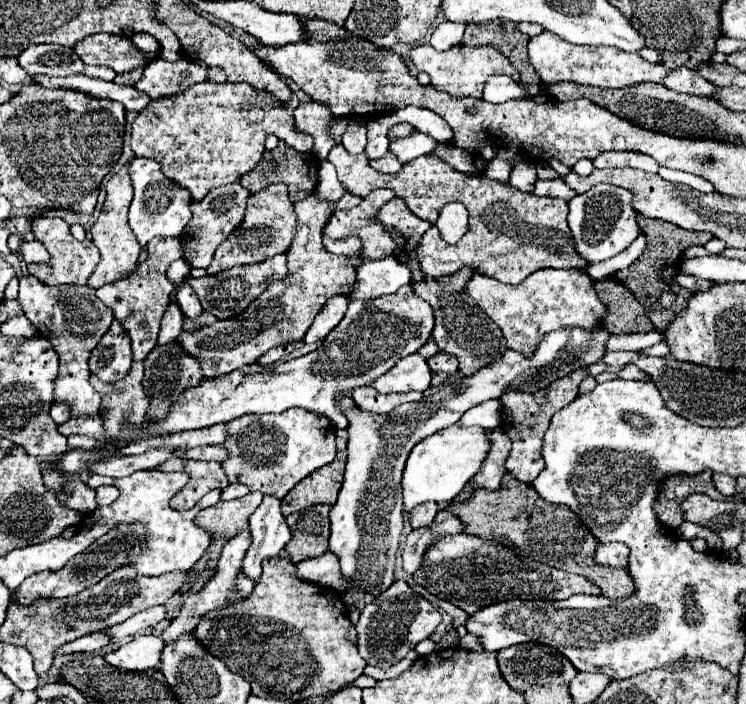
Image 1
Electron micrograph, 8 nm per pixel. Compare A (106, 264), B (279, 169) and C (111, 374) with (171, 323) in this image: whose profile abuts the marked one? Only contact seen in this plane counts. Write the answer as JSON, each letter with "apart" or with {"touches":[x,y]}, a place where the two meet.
{"A":"apart","B":"apart","C":"apart"}

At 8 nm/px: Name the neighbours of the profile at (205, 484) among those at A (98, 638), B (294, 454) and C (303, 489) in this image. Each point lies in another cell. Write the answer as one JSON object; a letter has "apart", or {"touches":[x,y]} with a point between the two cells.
{"A":"apart","B":{"touches":[225,474]},"C":"apart"}

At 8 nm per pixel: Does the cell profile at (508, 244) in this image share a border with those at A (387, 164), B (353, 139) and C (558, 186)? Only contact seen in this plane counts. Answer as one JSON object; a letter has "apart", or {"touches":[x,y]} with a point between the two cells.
{"A":{"touches":[385,172]},"B":{"touches":[349,152]},"C":{"touches":[551,196]}}

